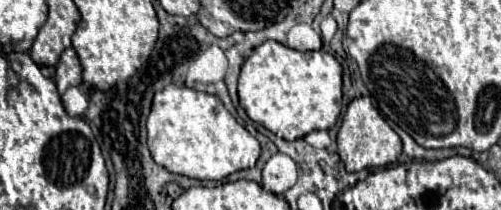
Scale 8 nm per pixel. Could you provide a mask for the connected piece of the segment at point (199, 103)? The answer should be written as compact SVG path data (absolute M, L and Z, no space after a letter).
M169 84L155 94L147 130L153 160L173 174L195 180L223 180L237 170L255 166L261 152L257 138L227 112L217 96L177 84Z

